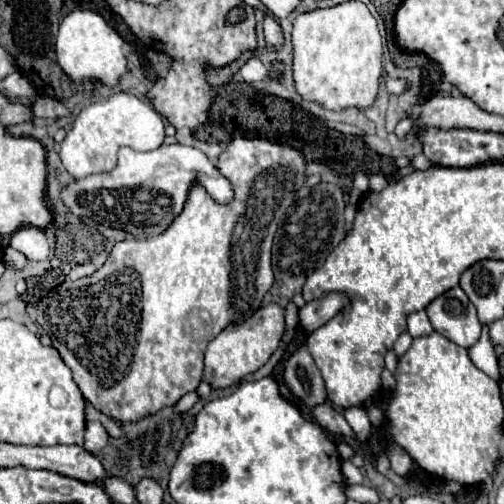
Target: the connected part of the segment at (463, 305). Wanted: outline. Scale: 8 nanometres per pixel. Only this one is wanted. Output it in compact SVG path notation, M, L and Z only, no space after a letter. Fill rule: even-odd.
M459 285L433 299L427 315L437 333L461 347L471 347L481 337L483 325L477 319L477 309Z

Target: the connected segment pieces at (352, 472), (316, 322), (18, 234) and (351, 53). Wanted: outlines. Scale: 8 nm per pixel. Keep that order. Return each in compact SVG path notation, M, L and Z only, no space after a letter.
M347 459L341 461L341 475L345 477L347 485L361 485L363 483L363 473L359 471L359 467L351 465Z
M329 293L321 299L315 299L311 303L307 303L305 307L299 309L299 325L305 333L311 333L315 329L319 329L321 325L325 325L331 317L335 317L339 313L339 309L347 303L345 295L339 293Z
M23 227L13 233L11 247L21 251L29 261L45 261L49 257L49 245L45 233L37 227Z
M347 1L337 7L301 13L293 25L293 81L297 93L305 101L313 101L331 111L369 109L377 99L381 73L387 74L383 67L383 47L377 26L377 20L361 1Z

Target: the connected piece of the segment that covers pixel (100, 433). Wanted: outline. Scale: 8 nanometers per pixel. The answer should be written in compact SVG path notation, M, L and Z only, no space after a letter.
M99 421L87 423L87 429L85 429L85 449L89 453L97 455L107 443L109 443L109 435L107 435L105 427Z

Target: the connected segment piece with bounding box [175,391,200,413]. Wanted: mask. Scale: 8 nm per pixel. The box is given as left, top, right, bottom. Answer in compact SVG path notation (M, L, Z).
M196 391L184 395L175 405L175 412L184 413L189 411L199 399Z

